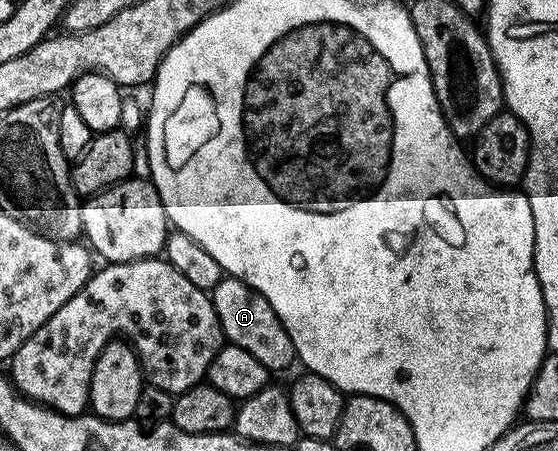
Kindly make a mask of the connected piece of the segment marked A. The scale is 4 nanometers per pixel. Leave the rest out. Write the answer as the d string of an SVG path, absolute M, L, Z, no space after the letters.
M225 277L211 291L210 298L225 340L231 346L246 349L246 353L251 353L256 360L262 361L262 365L266 365L270 373L284 371L291 363L297 362L294 341L290 341L290 333L286 333L270 301L266 301L266 297L259 295L253 287L247 287L241 279Z

